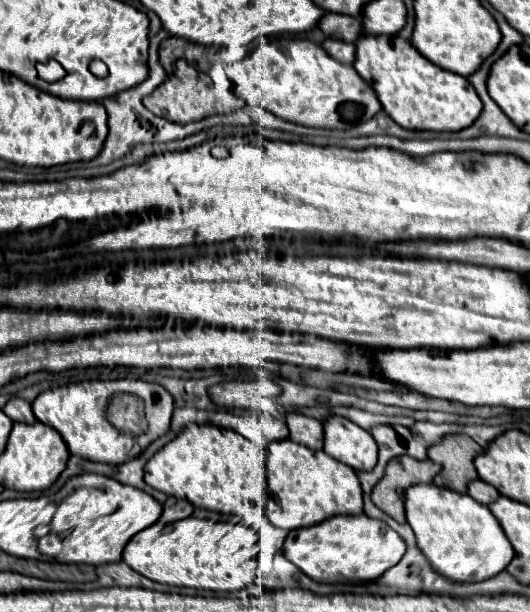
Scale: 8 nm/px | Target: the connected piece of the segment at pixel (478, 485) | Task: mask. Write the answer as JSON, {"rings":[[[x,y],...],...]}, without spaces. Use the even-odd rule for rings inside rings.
{"rings":[[[474,480],[474,482],[470,482],[470,484],[468,484],[468,494],[470,494],[476,502],[480,502],[480,504],[490,504],[490,502],[494,502],[494,500],[500,496],[498,490],[496,490],[492,484],[484,482],[484,480]]]}

